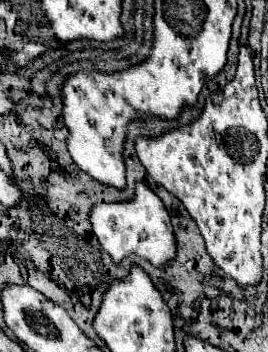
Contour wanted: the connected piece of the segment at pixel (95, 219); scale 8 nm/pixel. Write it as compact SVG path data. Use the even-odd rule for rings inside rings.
M143 181L135 183L135 195L127 201L93 205L89 221L93 225L93 233L97 235L101 247L113 257L115 263L119 263L129 253L141 255L157 267L165 265L175 257L175 237L173 237L169 213L163 201Z

